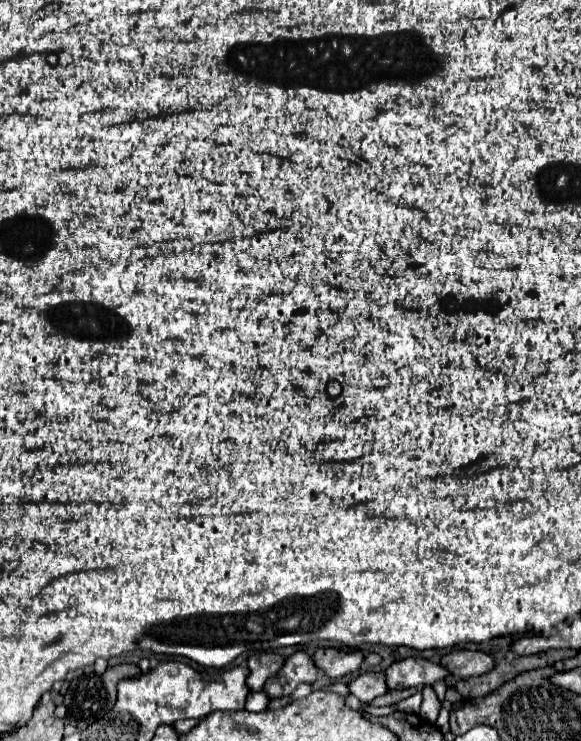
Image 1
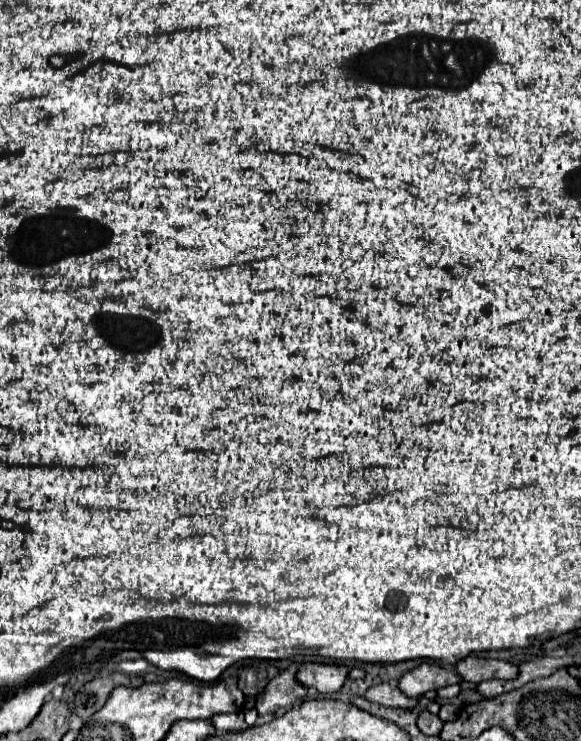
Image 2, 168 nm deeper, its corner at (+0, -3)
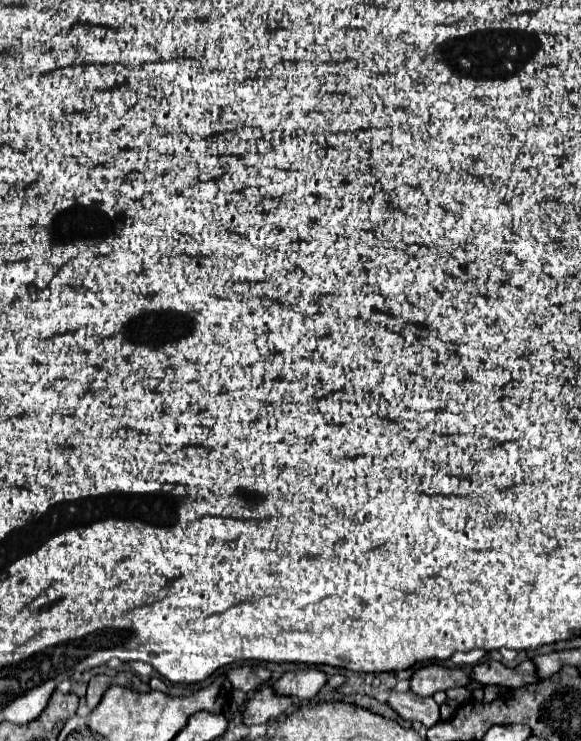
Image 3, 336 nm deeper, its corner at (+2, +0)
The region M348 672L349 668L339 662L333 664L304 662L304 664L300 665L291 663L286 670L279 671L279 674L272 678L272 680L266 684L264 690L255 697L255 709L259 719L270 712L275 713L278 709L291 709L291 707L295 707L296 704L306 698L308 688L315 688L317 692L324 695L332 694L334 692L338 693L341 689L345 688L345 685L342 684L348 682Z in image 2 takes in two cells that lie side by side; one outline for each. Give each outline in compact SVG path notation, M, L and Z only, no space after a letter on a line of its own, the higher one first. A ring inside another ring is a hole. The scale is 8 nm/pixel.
M304 662L297 665L296 681L306 689L315 688L320 694L328 695L345 688L342 684L348 682L348 672L349 668L339 662Z
M291 663L284 671L272 678L255 697L255 709L259 719L268 713L285 708L291 709L306 698L307 689L296 681L297 664Z

